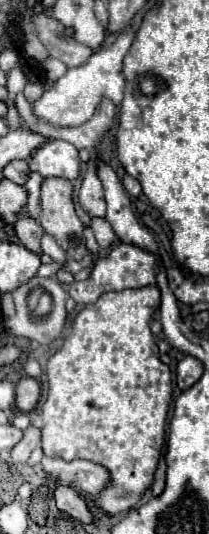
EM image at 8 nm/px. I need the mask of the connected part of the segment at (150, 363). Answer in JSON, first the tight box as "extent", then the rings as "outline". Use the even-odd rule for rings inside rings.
{"extent":[42,285,172,517],"outline":[[[154,285],[152,287],[142,287],[142,289],[126,289],[126,291],[120,291],[120,293],[102,295],[94,305],[88,305],[86,309],[82,309],[76,315],[74,325],[72,325],[72,333],[66,337],[62,349],[56,351],[56,355],[52,355],[48,359],[48,365],[46,365],[46,375],[50,373],[50,377],[48,377],[48,397],[46,397],[46,403],[42,407],[42,449],[44,449],[44,455],[46,457],[60,457],[64,461],[86,459],[86,461],[92,461],[92,463],[98,463],[98,465],[106,467],[108,473],[110,473],[110,483],[94,497],[94,505],[98,509],[102,509],[108,517],[132,509],[142,499],[144,491],[154,481],[154,471],[156,471],[156,465],[158,465],[158,459],[160,459],[160,449],[162,449],[162,443],[164,443],[168,405],[170,405],[170,399],[172,399],[172,375],[170,375],[168,365],[164,365],[160,361],[160,351],[158,351],[158,345],[156,345],[156,337],[150,331],[150,319],[152,319],[154,311],[158,309],[158,303],[160,303],[160,291]]]}

